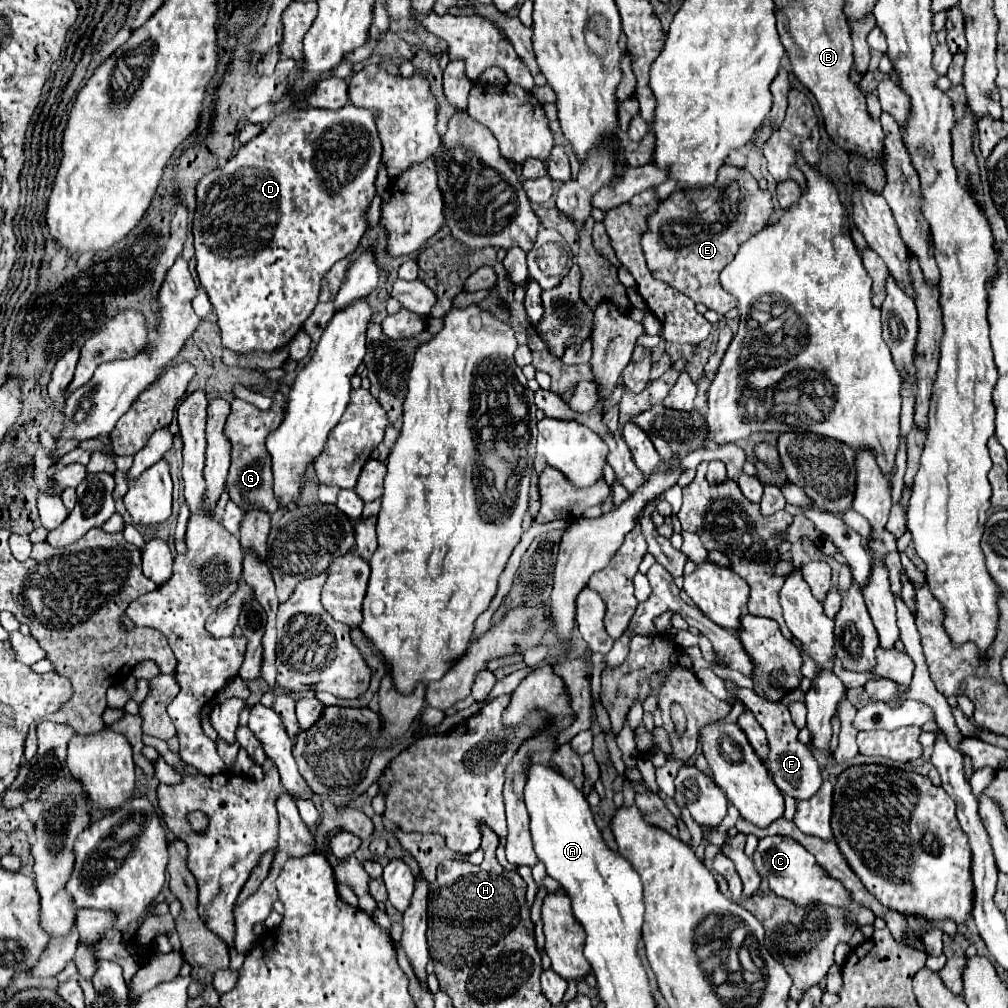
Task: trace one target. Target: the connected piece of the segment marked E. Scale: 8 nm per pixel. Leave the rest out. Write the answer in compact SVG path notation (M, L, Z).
M723 164L713 186L707 186L705 190L693 190L693 194L681 194L681 190L677 190L659 204L657 212L649 218L649 230L643 234L641 240L647 266L657 280L667 282L681 294L689 296L693 302L701 302L707 308L715 310L719 316L723 316L737 306L737 298L721 288L719 270L729 264L729 260L737 254L737 248L747 238L751 238L753 234L761 232L765 226L771 224L773 214L775 208L773 208L771 192L761 190L749 170Z

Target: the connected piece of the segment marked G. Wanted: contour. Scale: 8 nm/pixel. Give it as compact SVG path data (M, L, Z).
M279 394L269 410L259 410L243 400L233 400L231 414L225 424L225 432L231 438L231 468L225 482L225 492L231 502L243 510L265 510L267 514L277 512L277 498L273 494L273 472L269 466L269 452L265 450L265 438L283 422L283 396Z

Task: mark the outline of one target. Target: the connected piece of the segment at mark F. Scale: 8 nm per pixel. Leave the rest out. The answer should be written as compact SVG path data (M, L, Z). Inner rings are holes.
M737 688L737 698L741 698L745 702L745 706L755 714L761 728L767 732L769 758L765 758L763 764L767 766L767 772L771 774L775 786L783 794L789 794L795 800L811 798L811 778L821 778L819 766L817 766L817 760L815 760L811 748L799 740L799 736L797 736L799 730L791 722L787 706L783 702L771 702L767 698L761 698L749 688Z

